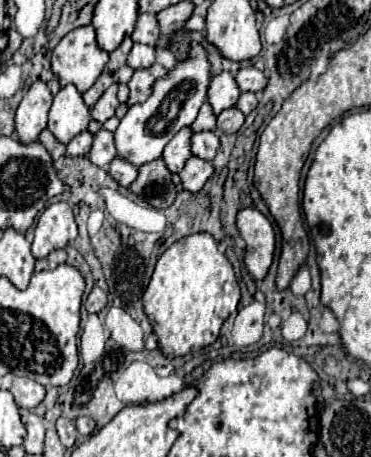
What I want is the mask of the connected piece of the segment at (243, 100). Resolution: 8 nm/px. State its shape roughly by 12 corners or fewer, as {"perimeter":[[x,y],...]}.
{"perimeter":[[242,92],[236,108],[248,114],[256,108],[254,92]]}

